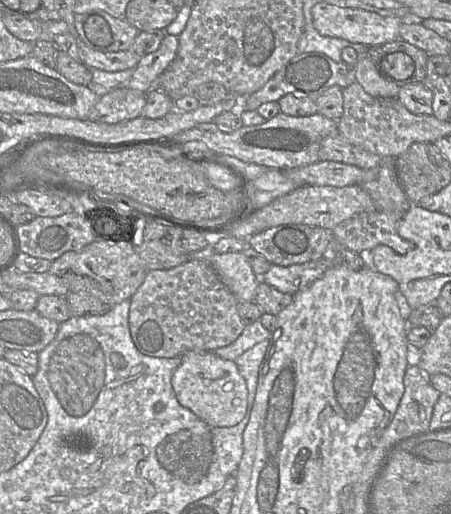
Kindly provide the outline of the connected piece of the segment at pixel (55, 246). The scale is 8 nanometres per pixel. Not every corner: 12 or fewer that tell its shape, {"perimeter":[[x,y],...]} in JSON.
{"perimeter":[[74,211],[17,226],[20,251],[54,261],[113,227]]}

